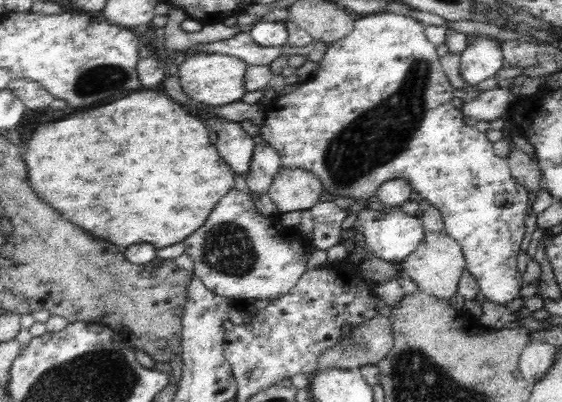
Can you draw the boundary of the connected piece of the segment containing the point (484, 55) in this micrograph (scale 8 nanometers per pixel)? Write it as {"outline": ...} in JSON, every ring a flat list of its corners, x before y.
{"outline":[[480,36,461,53,460,74,466,85,476,86,502,69,502,61,500,42]]}

